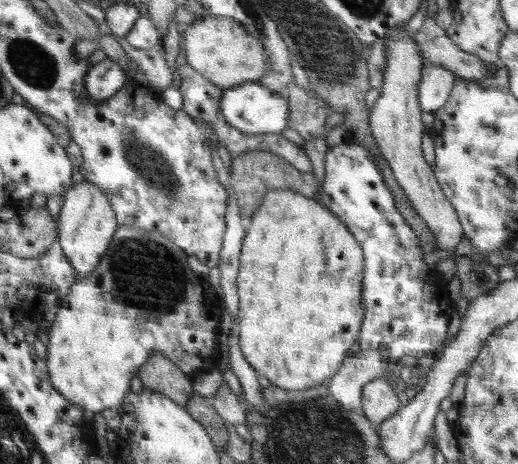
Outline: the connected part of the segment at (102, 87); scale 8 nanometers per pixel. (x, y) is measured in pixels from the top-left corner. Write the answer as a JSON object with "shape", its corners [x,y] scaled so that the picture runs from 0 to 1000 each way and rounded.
{"shape":[[[207,123],[168,153],[168,205],[180,224],[199,224],[199,218],[212,213],[241,175],[241,159],[232,140]]]}

